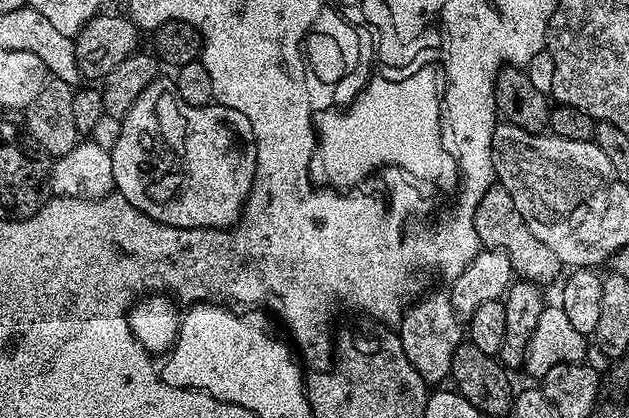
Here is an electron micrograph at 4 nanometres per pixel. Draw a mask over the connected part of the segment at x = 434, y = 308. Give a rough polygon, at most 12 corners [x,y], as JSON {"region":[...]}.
{"region":[[446,292],[410,306],[397,332],[428,386],[450,378],[465,325]]}

